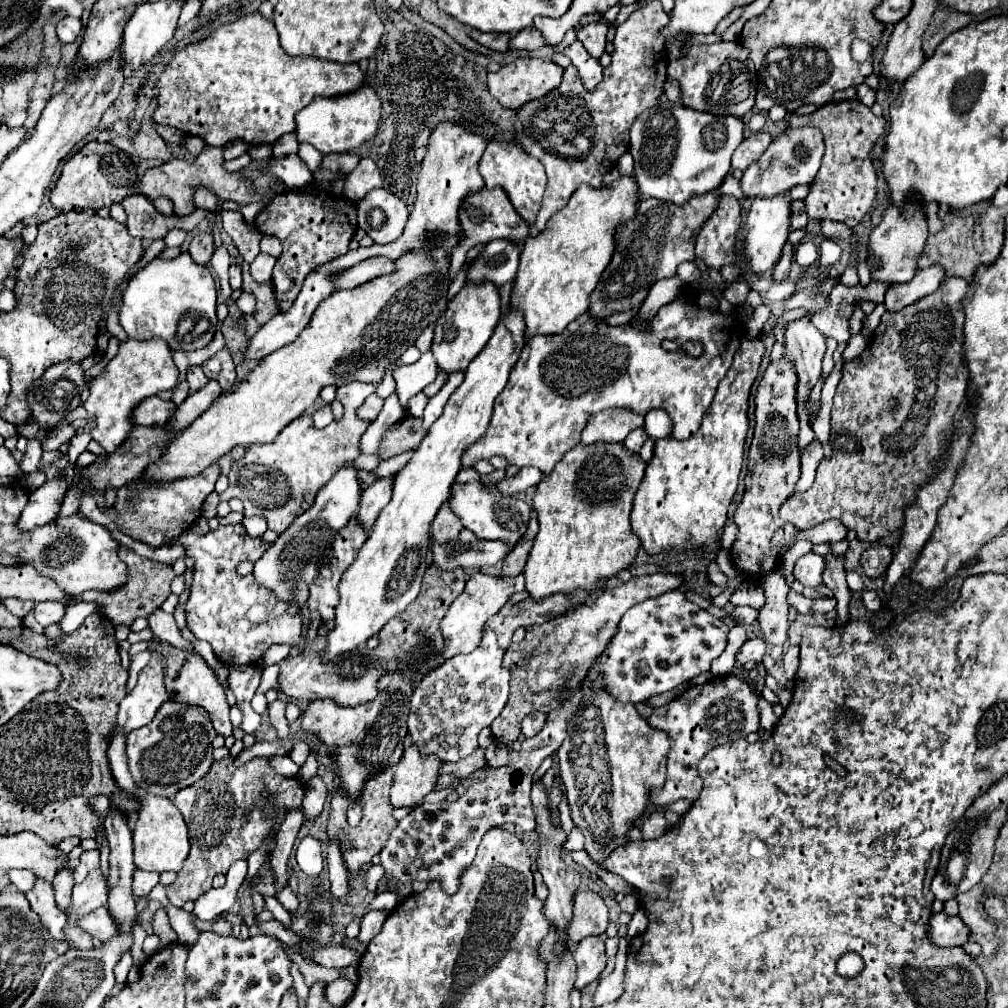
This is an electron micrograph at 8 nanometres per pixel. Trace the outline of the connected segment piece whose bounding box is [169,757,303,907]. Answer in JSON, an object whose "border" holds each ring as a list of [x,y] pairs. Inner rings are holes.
{"border":[[[227,757],[221,763],[213,763],[211,771],[203,779],[199,779],[191,787],[181,789],[175,795],[173,803],[181,811],[191,839],[189,857],[185,859],[177,881],[169,885],[169,901],[175,907],[183,907],[185,901],[195,901],[199,895],[209,891],[217,873],[227,873],[231,863],[249,857],[261,845],[275,819],[273,813],[269,821],[263,819],[263,823],[257,823],[261,821],[261,807],[267,801],[265,797],[259,797],[259,791],[263,787],[267,787],[269,793],[277,795],[275,811],[281,807],[295,809],[301,805],[303,785],[297,779],[277,775],[265,757],[255,757],[241,767],[235,767],[233,759]]]}

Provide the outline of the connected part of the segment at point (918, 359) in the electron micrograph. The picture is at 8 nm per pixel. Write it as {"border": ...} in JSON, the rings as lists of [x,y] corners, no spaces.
{"border":[[[945,279],[939,289],[907,307],[903,307],[897,313],[885,313],[881,317],[879,327],[875,329],[873,337],[869,339],[865,351],[855,359],[843,365],[841,369],[841,381],[837,385],[837,393],[833,399],[833,413],[831,413],[831,431],[843,431],[843,435],[855,435],[855,439],[859,439],[859,451],[835,451],[829,459],[823,459],[817,467],[817,477],[815,483],[807,489],[807,491],[798,495],[789,497],[783,507],[781,507],[781,519],[795,525],[797,529],[809,529],[819,525],[821,521],[827,519],[839,519],[847,529],[853,529],[857,533],[859,541],[869,541],[875,543],[881,537],[887,537],[893,531],[899,531],[903,527],[903,507],[907,503],[911,503],[915,499],[915,489],[927,481],[927,477],[931,475],[931,461],[939,459],[943,455],[941,445],[945,443],[947,435],[951,433],[951,421],[959,409],[959,405],[965,401],[967,397],[967,385],[969,385],[969,375],[967,375],[967,365],[963,363],[963,355],[961,355],[961,347],[963,347],[963,323],[965,323],[965,315],[963,315],[963,299],[967,293],[967,281],[965,279]]]}

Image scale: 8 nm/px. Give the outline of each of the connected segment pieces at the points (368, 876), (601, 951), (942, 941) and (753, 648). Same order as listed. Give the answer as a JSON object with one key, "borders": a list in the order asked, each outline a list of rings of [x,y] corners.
{"borders":[[[[381,865],[370,866],[365,874],[365,886],[367,890],[372,892],[372,887],[376,888],[383,875],[384,869]]],[[[587,937],[575,945],[573,957],[577,963],[575,987],[581,991],[589,983],[593,983],[601,975],[601,971],[605,969],[605,965],[607,965],[605,943],[599,937]]],[[[935,913],[929,919],[929,941],[939,947],[955,947],[969,941],[969,929],[959,917]]],[[[761,637],[747,639],[737,653],[737,663],[741,663],[741,665],[755,663],[757,665],[757,663],[761,663],[761,657],[765,655],[765,651],[767,651],[767,643]]]]}

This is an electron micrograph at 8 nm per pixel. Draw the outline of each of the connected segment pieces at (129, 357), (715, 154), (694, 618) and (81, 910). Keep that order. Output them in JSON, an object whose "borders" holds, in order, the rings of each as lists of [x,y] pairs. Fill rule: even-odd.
{"borders":[[[[127,339],[119,345],[119,353],[107,363],[107,367],[95,377],[89,387],[89,397],[83,403],[87,413],[95,415],[95,427],[91,429],[91,437],[107,451],[115,453],[125,441],[127,435],[135,429],[133,411],[139,401],[157,395],[161,391],[169,391],[177,385],[177,367],[173,363],[171,349],[163,339],[137,341]]],[[[663,101],[643,111],[631,127],[629,153],[635,159],[633,177],[647,197],[675,205],[717,189],[731,169],[731,155],[743,141],[743,119],[701,113],[681,103]]],[[[667,591],[665,595],[647,599],[623,615],[617,635],[599,657],[599,667],[605,673],[605,689],[623,703],[639,703],[671,691],[679,683],[709,671],[711,661],[727,645],[729,629],[731,625],[687,601],[681,591]]],[[[91,871],[87,881],[73,887],[71,907],[67,907],[67,921],[75,925],[79,915],[89,915],[91,911],[107,905],[107,883],[101,871]]]]}

